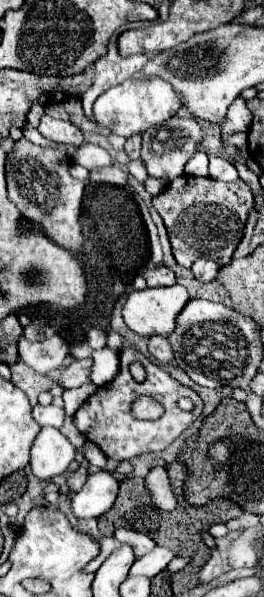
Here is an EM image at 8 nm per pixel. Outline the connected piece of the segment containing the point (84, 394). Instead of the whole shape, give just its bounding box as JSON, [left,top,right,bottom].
[63,383,97,415]

